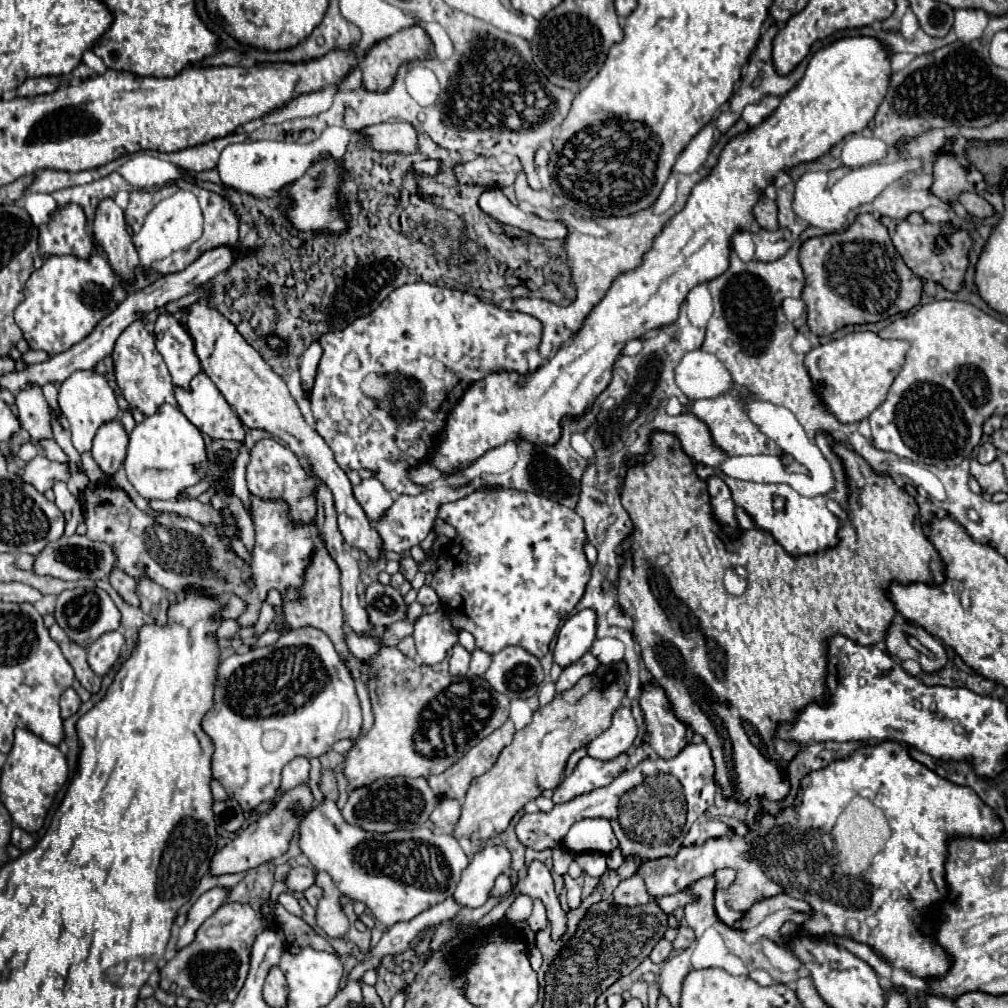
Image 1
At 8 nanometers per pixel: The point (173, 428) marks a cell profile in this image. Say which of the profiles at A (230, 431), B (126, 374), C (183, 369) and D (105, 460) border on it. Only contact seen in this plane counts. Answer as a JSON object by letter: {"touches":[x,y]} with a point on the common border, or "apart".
{"A":{"touches":[189,420]},"B":{"touches":[159,406]},"C":"apart","D":{"touches":[126,449]}}

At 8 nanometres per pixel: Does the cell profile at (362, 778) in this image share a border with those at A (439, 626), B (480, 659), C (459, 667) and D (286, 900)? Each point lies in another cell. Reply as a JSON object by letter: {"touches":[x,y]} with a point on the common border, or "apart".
{"A":{"touches":[427,664]},"B":{"touches":[476,675]},"C":{"touches":[456,675]},"D":"apart"}

